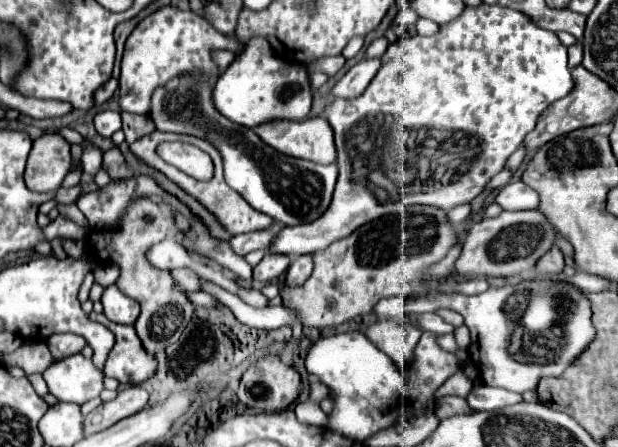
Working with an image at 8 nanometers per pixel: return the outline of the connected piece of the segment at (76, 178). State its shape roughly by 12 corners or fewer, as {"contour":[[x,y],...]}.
{"contour":[[75,147],[75,169],[61,185],[73,187],[81,181],[81,147]]}

